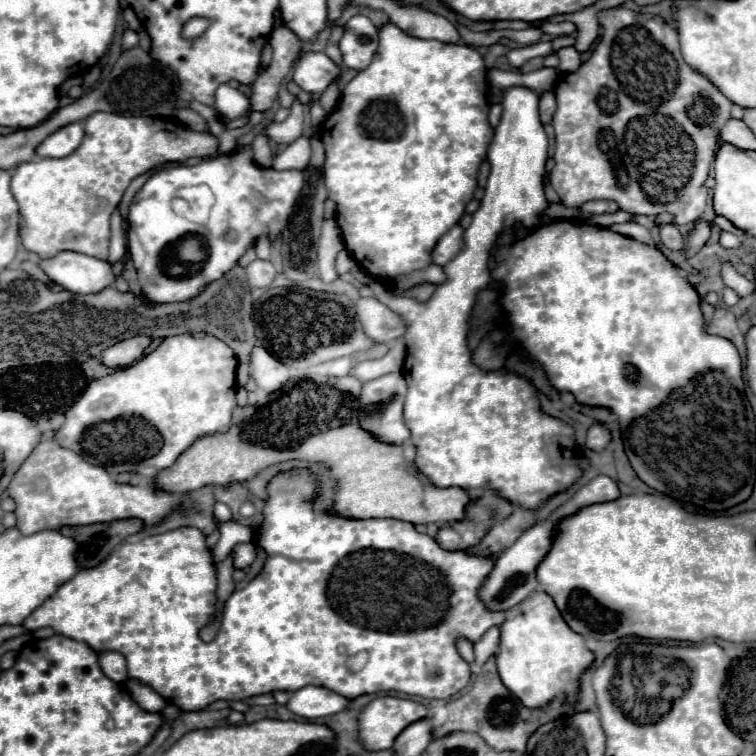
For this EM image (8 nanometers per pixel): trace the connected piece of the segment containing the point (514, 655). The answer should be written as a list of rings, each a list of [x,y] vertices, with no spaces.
[[[543,592],[525,598],[519,606],[509,610],[501,624],[501,644],[495,658],[501,682],[527,708],[543,708],[551,700],[563,696],[569,680],[573,678],[573,682],[577,682],[595,660],[585,638],[565,624],[553,598]]]

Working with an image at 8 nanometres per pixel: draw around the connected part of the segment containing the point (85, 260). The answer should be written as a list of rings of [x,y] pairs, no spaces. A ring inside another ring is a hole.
[[[59,252],[51,260],[39,260],[39,266],[53,282],[75,294],[101,292],[115,282],[109,262],[77,252]]]

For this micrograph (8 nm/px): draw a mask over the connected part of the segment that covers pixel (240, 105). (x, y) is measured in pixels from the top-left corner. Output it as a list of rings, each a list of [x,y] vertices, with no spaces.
[[[221,84],[215,92],[215,110],[221,116],[223,124],[229,124],[235,118],[241,118],[251,112],[251,100],[241,90]]]

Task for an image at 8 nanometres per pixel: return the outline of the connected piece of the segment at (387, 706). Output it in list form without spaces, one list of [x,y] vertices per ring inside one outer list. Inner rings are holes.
[[[393,696],[377,698],[359,714],[363,746],[367,750],[389,750],[411,722],[427,716],[429,710],[415,700]]]

